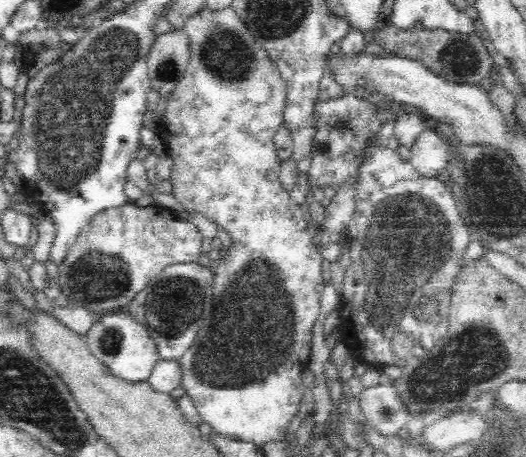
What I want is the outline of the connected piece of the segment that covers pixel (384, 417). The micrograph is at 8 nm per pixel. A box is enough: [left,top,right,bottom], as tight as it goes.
[361,384,411,436]

